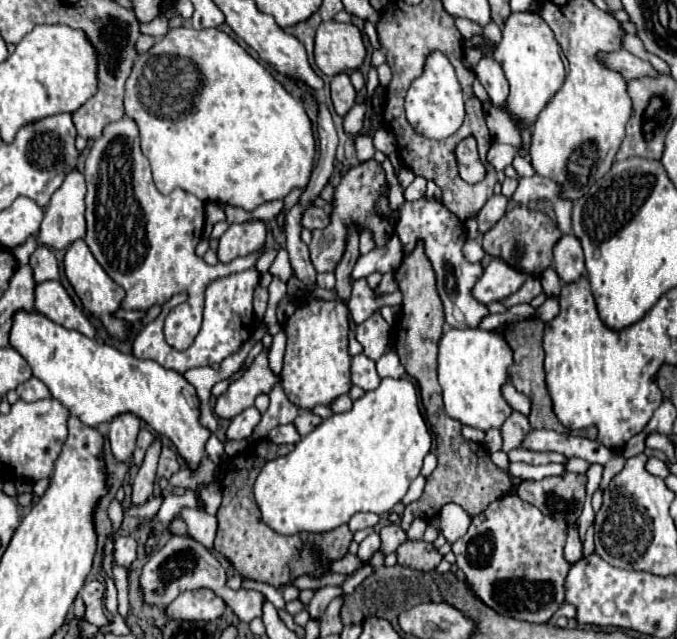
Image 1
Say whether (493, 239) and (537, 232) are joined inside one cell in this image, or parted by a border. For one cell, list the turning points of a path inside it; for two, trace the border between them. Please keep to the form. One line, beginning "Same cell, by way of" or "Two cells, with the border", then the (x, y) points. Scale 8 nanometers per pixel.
Same cell, by way of (515, 234)

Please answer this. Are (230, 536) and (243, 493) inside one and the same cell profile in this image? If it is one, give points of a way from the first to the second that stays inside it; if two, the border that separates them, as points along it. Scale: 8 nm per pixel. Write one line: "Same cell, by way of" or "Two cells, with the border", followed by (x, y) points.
Same cell, by way of (231, 515)

